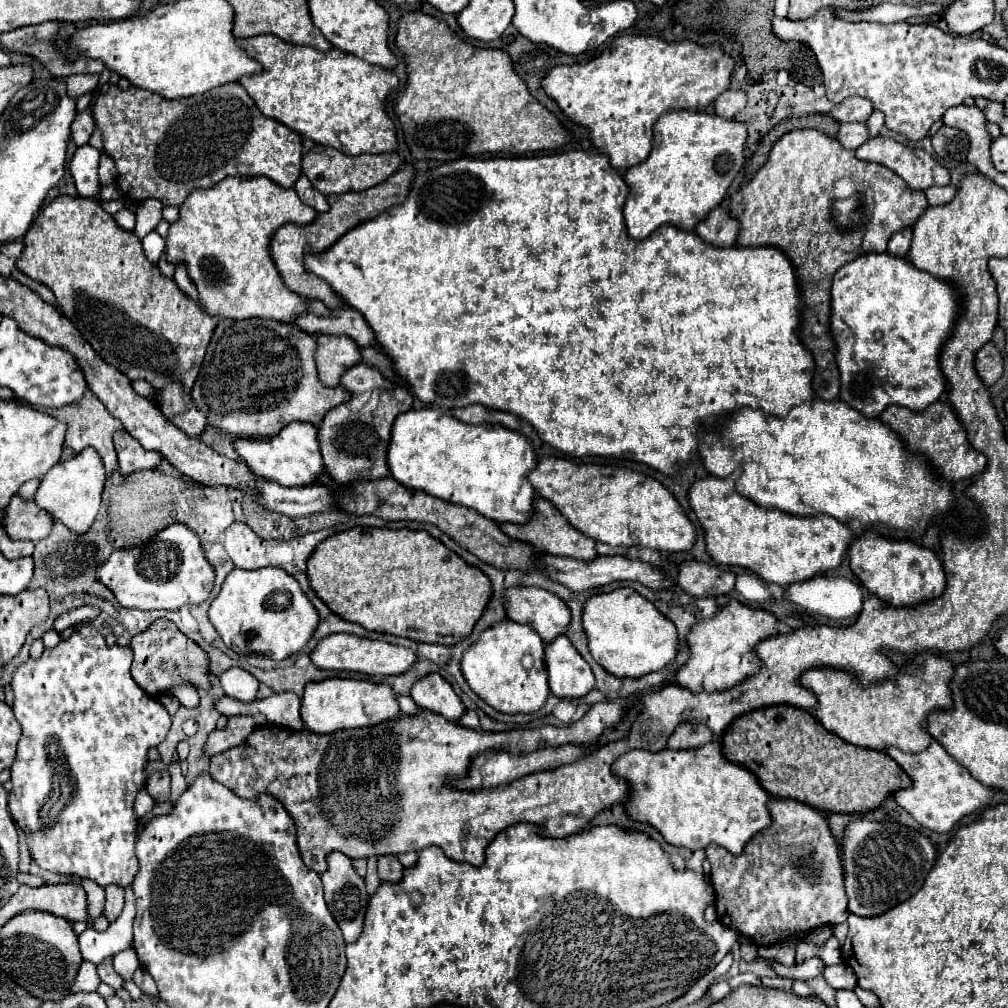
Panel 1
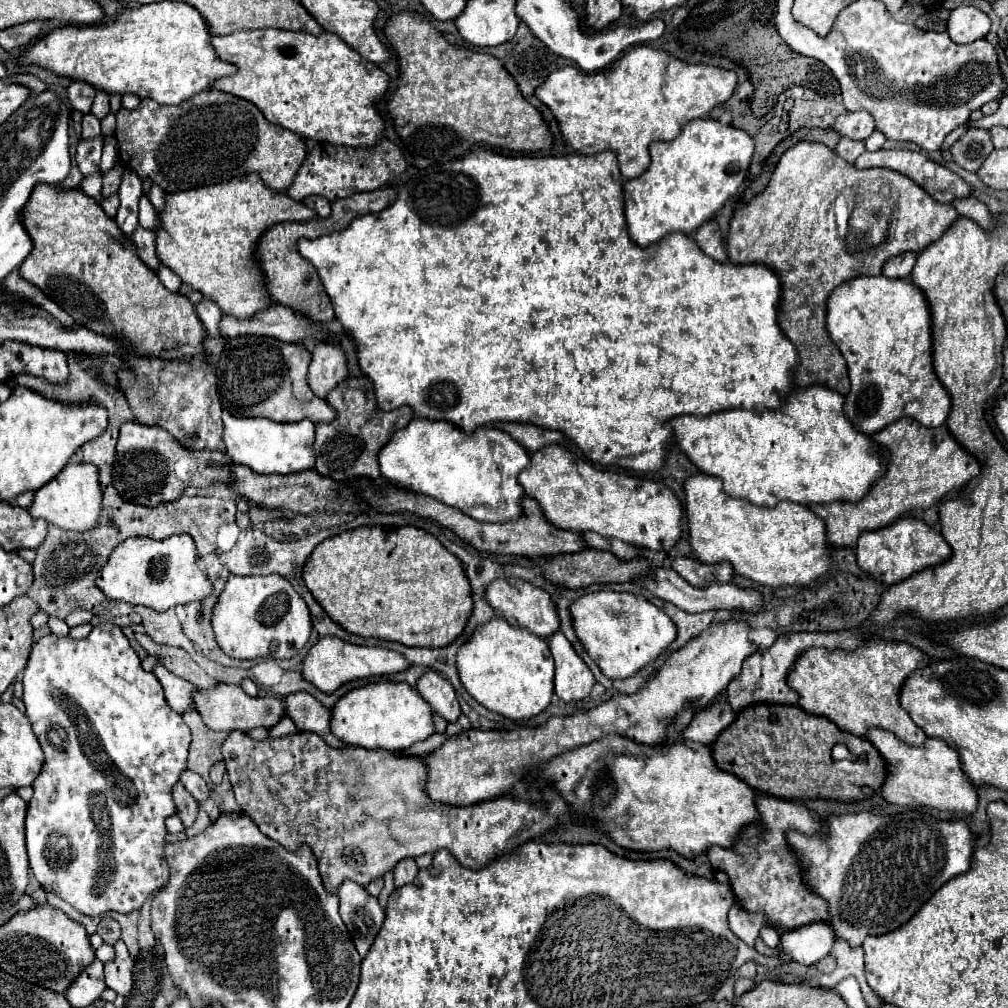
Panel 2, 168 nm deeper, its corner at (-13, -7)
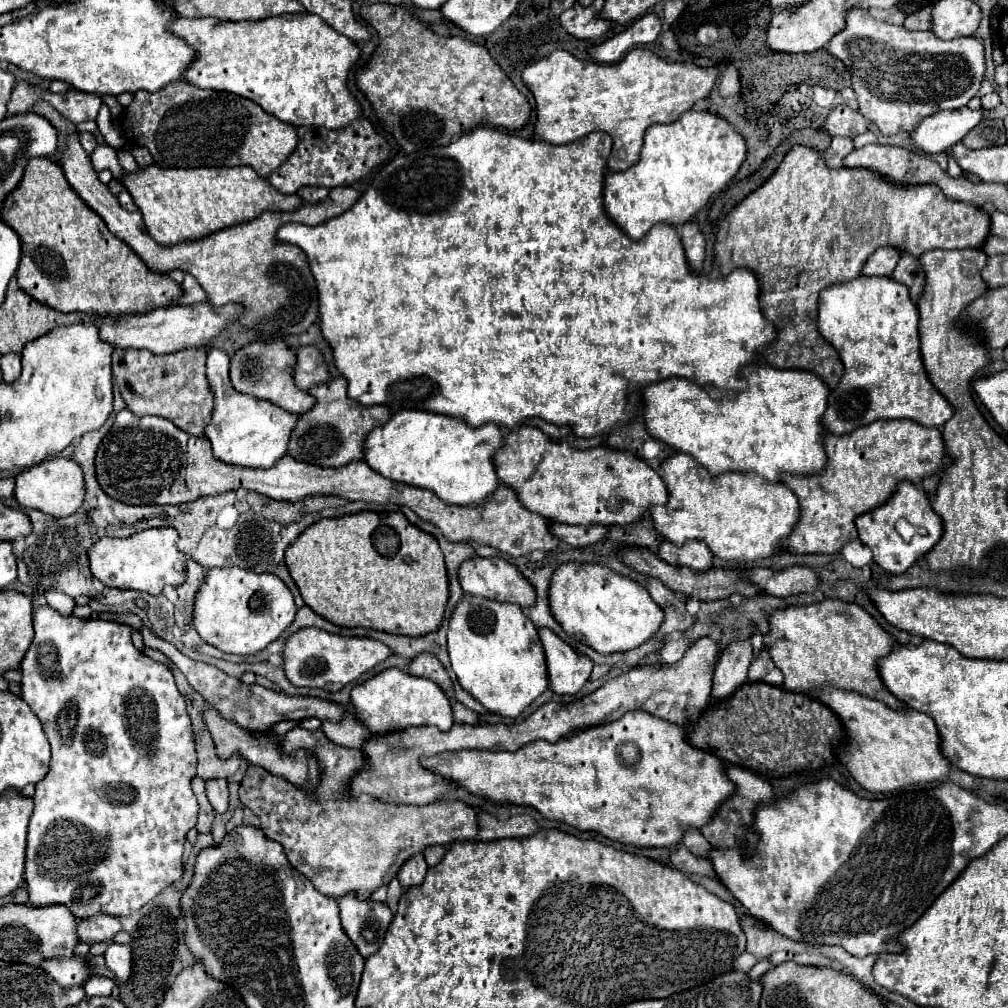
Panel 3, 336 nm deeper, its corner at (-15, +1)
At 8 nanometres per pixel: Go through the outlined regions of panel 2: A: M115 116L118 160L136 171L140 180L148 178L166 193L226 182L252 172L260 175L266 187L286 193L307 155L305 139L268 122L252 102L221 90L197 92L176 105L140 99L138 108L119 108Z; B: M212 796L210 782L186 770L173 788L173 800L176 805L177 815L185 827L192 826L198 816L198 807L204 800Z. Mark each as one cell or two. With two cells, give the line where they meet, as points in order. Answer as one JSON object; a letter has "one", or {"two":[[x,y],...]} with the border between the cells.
{"A":"one","B":{"two":[[179,782],[188,792],[199,803]]}}

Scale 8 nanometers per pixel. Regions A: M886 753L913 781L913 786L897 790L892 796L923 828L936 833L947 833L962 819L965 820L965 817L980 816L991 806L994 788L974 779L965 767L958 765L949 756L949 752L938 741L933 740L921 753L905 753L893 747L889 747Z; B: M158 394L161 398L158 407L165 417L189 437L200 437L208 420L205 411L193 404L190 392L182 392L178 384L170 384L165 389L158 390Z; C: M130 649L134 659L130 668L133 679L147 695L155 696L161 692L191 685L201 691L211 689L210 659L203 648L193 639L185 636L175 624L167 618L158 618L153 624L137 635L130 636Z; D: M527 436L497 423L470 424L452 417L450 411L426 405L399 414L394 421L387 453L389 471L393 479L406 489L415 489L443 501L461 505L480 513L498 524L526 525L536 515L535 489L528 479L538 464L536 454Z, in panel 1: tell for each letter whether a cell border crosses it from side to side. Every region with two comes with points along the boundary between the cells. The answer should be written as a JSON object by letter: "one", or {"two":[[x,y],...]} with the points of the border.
{"A":"one","B":"one","C":"one","D":"one"}

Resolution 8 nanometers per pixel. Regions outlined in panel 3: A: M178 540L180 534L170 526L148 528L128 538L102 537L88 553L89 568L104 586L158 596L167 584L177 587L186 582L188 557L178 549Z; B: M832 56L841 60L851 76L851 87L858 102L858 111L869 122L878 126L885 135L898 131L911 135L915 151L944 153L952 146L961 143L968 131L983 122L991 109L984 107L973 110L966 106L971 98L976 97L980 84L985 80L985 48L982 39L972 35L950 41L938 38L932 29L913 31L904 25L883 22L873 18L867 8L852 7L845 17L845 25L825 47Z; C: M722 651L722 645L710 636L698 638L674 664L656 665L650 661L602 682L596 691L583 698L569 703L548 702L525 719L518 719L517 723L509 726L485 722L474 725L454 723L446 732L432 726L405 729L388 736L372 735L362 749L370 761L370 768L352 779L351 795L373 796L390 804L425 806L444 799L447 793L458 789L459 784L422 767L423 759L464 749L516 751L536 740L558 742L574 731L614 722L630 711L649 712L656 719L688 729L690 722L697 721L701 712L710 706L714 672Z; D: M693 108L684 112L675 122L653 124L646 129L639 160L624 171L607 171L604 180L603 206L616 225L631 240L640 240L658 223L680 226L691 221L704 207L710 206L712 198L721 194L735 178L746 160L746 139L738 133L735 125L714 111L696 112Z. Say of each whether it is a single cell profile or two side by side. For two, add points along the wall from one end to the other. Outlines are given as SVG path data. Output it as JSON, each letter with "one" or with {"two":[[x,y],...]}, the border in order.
{"A":"one","B":{"two":[[965,106],[937,110],[932,115],[923,119],[910,132],[911,134]]},"C":"one","D":"one"}

